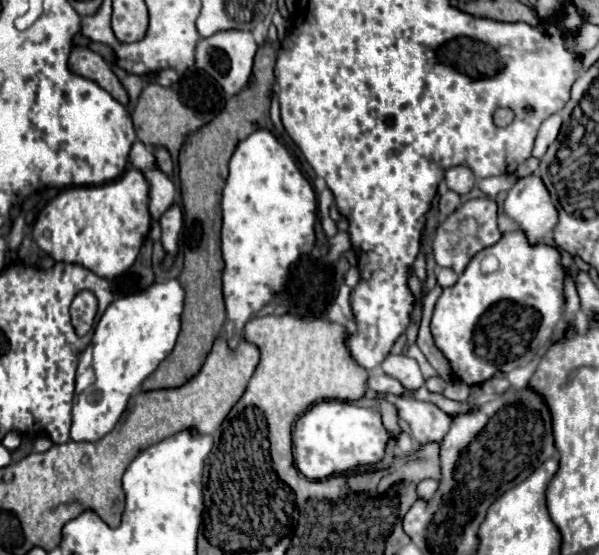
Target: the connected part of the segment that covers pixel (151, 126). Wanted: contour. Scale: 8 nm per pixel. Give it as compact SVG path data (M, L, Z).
M148 83L144 87L144 91L134 107L132 121L134 121L138 139L146 147L166 147L170 151L174 163L178 159L178 151L184 145L186 137L204 125L204 123L200 123L200 119L196 119L196 111L192 111L190 107L184 107L180 103L180 97L176 91L172 91L170 87L160 87L158 83Z

